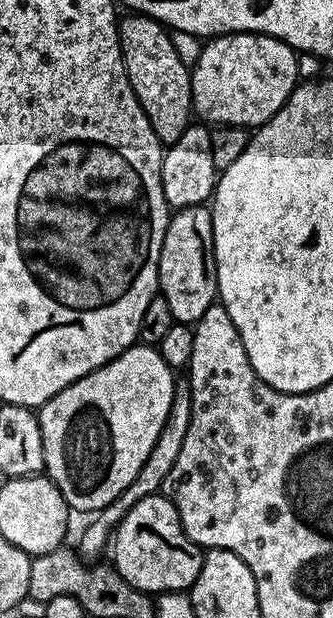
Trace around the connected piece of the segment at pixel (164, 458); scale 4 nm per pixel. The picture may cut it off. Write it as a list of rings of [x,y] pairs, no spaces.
[[[181,379],[176,382],[173,391],[173,402],[171,403],[171,411],[167,415],[167,423],[163,427],[163,431],[159,431],[159,439],[155,439],[155,447],[151,447],[151,455],[147,455],[143,467],[139,467],[139,475],[135,475],[135,479],[131,479],[128,487],[110,505],[99,510],[96,516],[92,518],[94,521],[82,531],[81,538],[78,539],[77,545],[75,544],[76,552],[86,562],[96,562],[100,558],[97,556],[104,549],[106,552],[110,548],[111,538],[118,523],[129,514],[131,507],[135,507],[135,503],[139,503],[139,499],[147,499],[154,496],[164,486],[167,479],[167,471],[171,471],[171,466],[175,463],[175,458],[183,447],[183,438],[186,437],[187,427],[190,424],[191,391],[189,390],[188,380]]]

